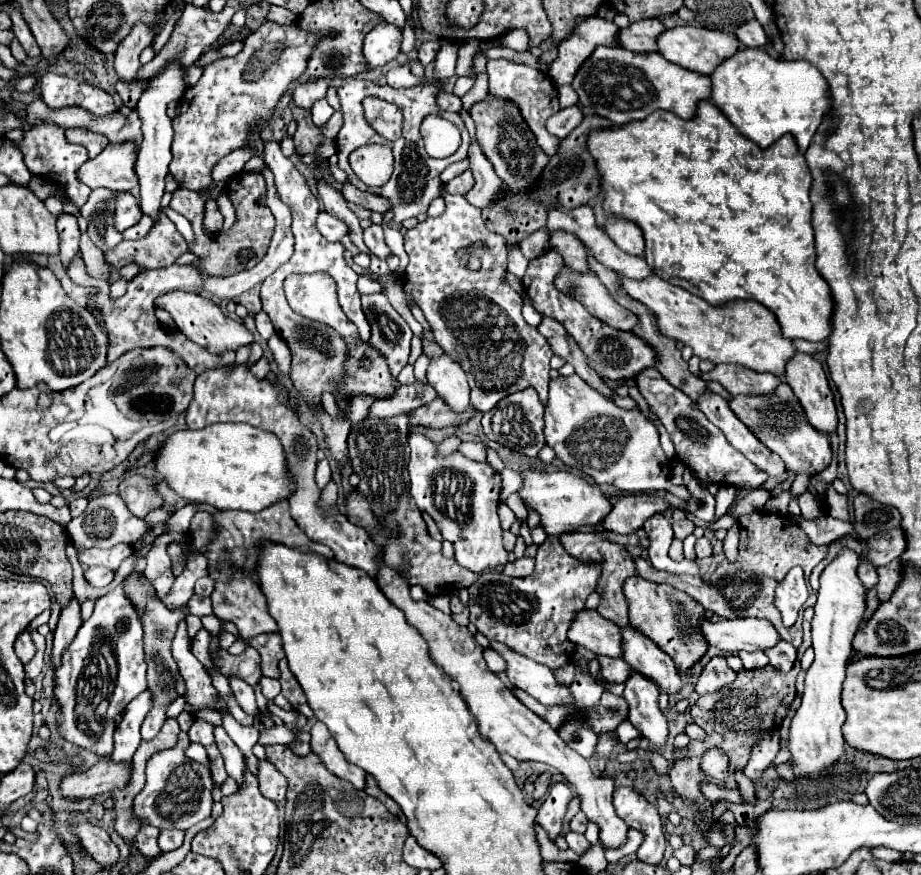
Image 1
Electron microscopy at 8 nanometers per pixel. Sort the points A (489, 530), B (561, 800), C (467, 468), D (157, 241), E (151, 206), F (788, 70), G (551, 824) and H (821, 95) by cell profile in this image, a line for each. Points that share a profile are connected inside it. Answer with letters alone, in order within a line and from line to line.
A C
B G
D
E
F H

